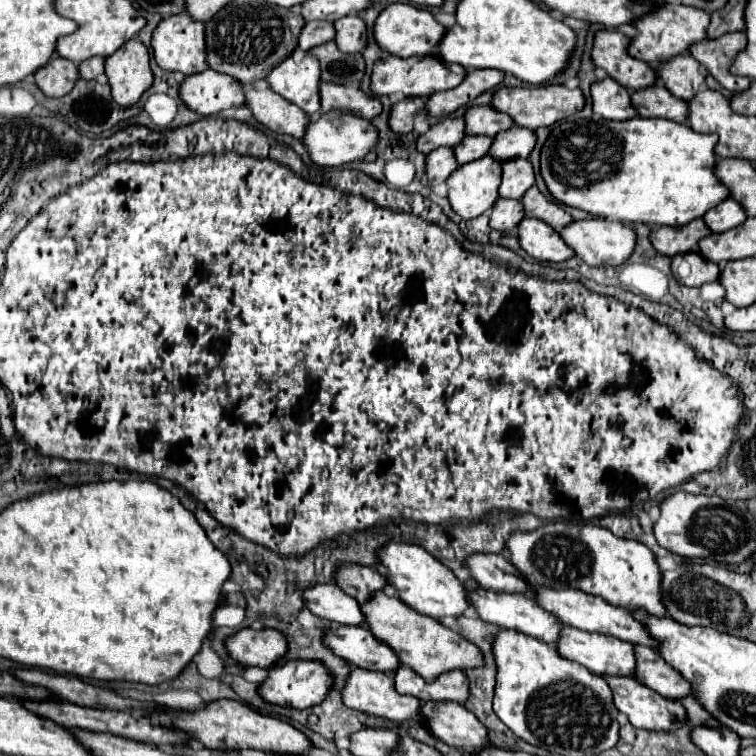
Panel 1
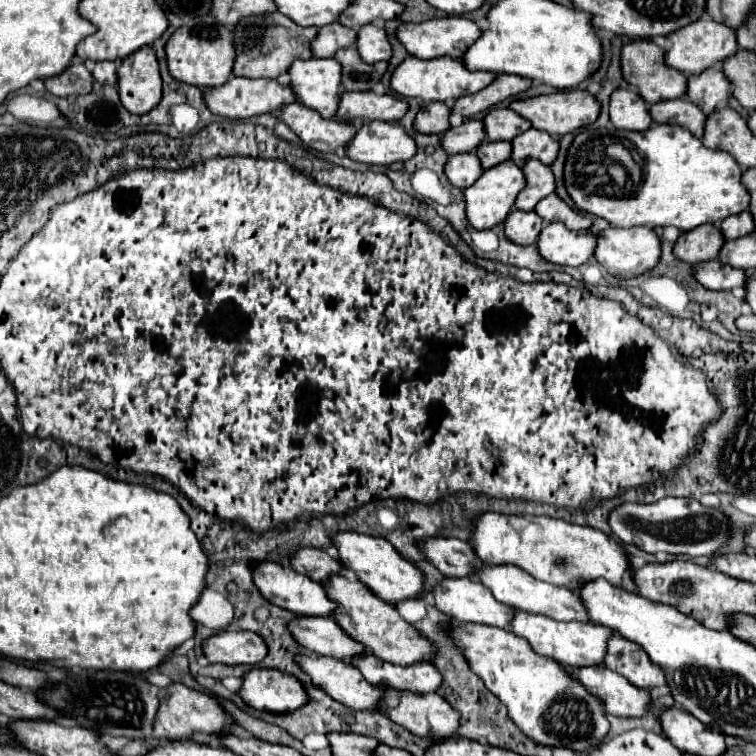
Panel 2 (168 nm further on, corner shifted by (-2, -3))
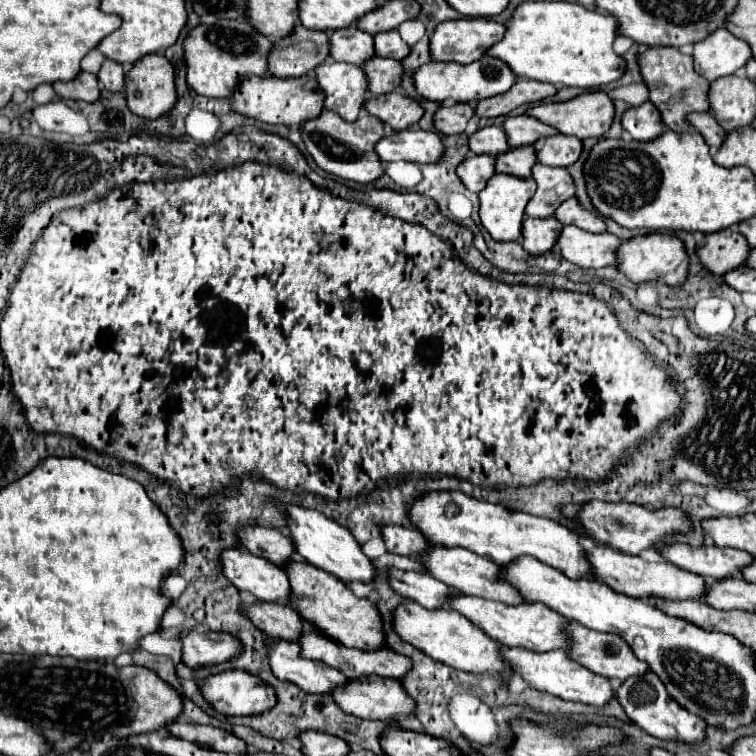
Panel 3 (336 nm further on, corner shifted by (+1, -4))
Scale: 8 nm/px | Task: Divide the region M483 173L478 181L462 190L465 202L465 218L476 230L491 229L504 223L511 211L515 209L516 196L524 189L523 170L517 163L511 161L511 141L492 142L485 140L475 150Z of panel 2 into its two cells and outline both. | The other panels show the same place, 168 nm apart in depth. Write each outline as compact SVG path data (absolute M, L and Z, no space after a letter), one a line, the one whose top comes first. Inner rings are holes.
M485 140L475 150L483 170L491 169L500 162L511 159L511 141L492 142Z
M511 160L483 170L475 184L462 190L467 222L478 231L491 229L504 223L511 211L515 209L516 196L524 189L525 184L523 170Z

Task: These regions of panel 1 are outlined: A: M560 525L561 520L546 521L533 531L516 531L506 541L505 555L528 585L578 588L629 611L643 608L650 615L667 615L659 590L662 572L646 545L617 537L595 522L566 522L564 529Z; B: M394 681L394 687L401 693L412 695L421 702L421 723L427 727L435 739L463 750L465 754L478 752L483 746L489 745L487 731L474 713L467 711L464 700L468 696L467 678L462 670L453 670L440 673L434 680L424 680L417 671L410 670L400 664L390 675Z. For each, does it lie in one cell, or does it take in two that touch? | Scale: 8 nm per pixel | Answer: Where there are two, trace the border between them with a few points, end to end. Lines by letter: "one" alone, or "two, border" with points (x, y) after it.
A: one
B: two, border (421, 702), (434, 699), (436, 701), (457, 701), (462, 704)

